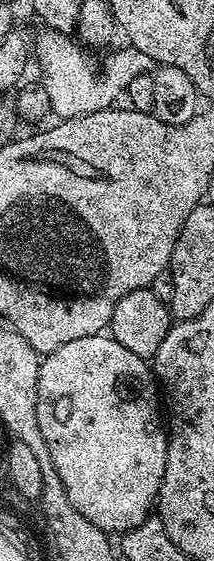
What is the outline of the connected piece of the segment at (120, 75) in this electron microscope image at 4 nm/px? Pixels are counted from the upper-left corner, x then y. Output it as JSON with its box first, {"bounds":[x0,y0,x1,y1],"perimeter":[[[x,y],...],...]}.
{"bounds":[35,27,154,118],"perimeter":[[[45,27],[40,30],[35,37],[35,61],[41,64],[41,77],[43,87],[47,91],[47,99],[49,100],[50,110],[58,118],[78,117],[79,115],[91,115],[91,111],[103,111],[104,109],[114,108],[117,96],[124,94],[128,90],[131,79],[135,79],[135,75],[150,72],[154,68],[154,61],[147,55],[143,55],[143,51],[132,47],[124,47],[125,49],[117,49],[105,62],[102,63],[101,69],[88,57],[86,50],[72,36],[68,37],[68,32],[62,31],[57,27]]]}

